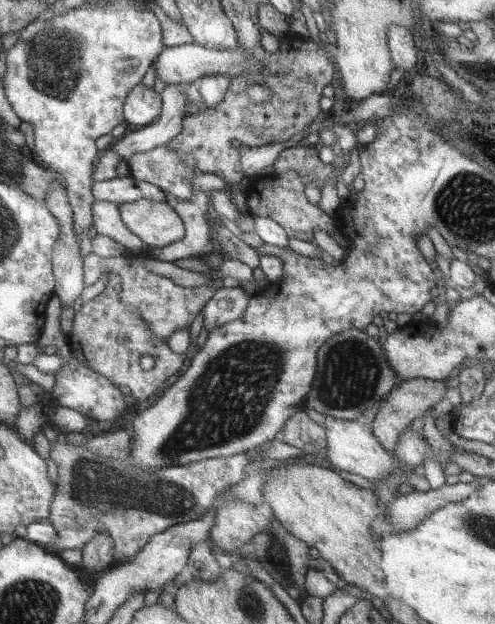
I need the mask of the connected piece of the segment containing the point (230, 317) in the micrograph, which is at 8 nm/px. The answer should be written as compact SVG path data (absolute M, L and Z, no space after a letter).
M222 287L216 290L211 301L203 307L203 327L212 328L240 319L245 314L252 295L241 287Z

